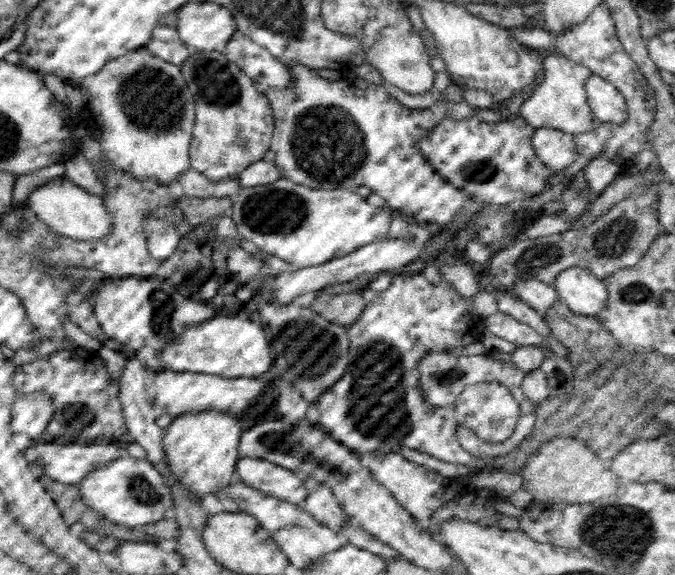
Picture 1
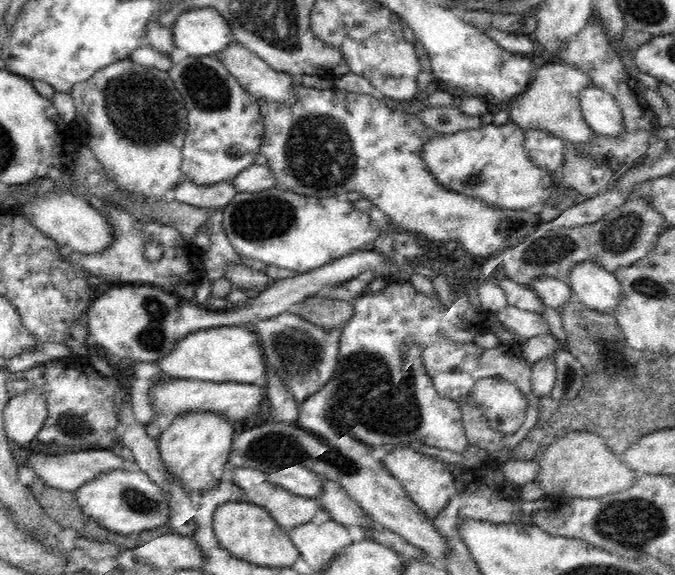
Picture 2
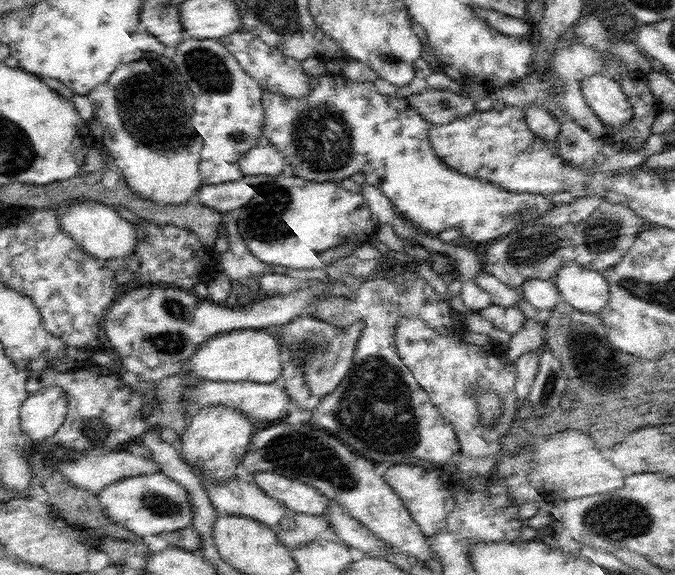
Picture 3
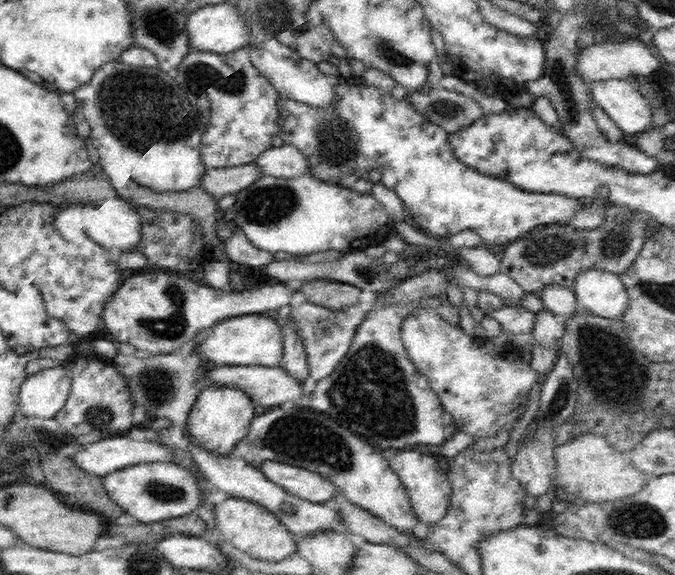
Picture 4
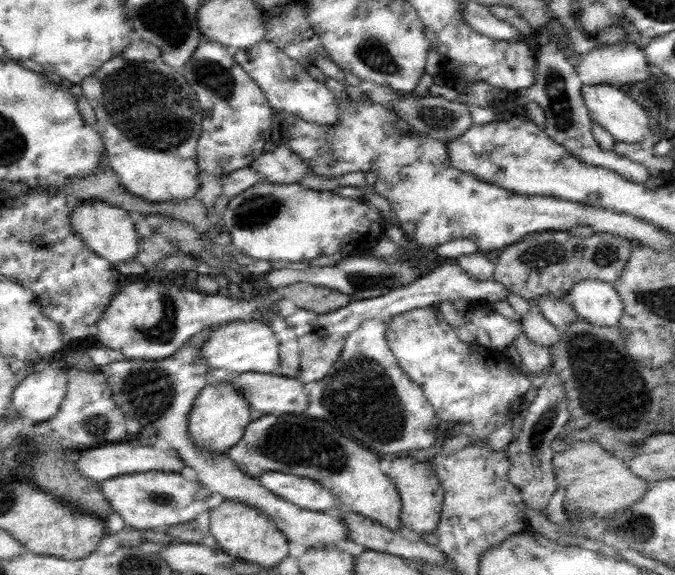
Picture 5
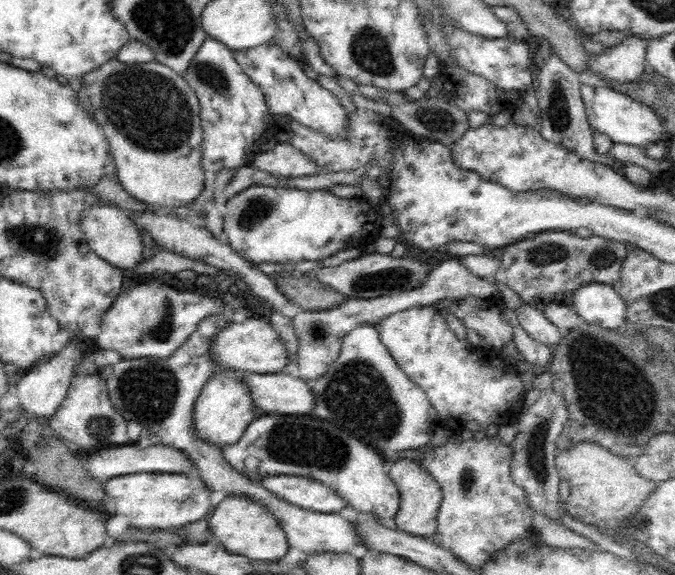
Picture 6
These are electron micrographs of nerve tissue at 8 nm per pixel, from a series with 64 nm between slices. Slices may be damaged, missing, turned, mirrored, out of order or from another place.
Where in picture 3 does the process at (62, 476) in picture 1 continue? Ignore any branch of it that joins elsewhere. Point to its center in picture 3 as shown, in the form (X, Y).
(93, 475)

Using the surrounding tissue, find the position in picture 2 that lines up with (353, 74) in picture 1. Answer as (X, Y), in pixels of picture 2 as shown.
(344, 81)

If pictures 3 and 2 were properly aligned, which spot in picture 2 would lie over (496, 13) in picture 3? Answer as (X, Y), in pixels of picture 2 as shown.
(495, 29)

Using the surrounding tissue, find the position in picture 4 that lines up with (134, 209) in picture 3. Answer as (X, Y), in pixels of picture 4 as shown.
(133, 194)

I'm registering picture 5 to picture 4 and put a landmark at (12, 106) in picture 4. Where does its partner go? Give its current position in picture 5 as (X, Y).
(19, 100)

